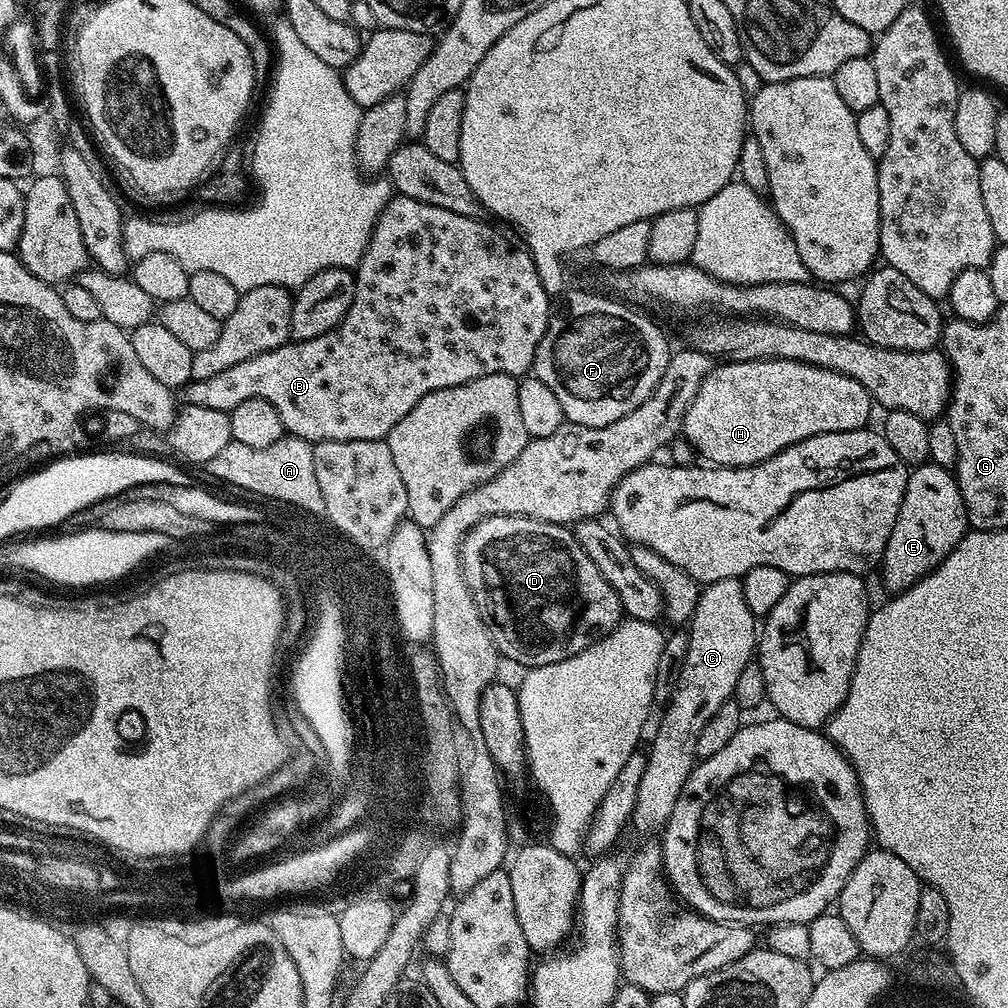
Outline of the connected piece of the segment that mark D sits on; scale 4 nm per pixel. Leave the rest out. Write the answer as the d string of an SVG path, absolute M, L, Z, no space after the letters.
M491 516L482 522L475 524L472 529L464 535L460 541L460 565L464 571L464 581L469 592L472 593L472 600L478 606L478 614L484 619L484 624L496 644L496 651L500 653L505 661L513 660L521 664L521 669L527 670L538 666L550 666L554 662L562 662L606 638L625 619L624 607L620 601L620 595L602 578L602 570L590 562L590 554L586 554L584 547L576 541L576 533L571 527L563 524L550 524L546 520L535 520L529 516Z

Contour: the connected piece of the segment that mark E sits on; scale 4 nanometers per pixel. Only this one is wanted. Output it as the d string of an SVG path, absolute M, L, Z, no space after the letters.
M941 464L915 465L909 471L906 494L898 510L898 522L890 530L890 542L886 542L882 573L889 593L895 594L921 580L927 572L941 564L958 546L958 542L970 531L966 506L956 485L956 477Z

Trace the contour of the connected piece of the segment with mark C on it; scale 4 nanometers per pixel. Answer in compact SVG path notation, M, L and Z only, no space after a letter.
M742 579L719 580L713 584L703 585L698 606L687 625L688 649L682 670L678 674L678 682L672 691L672 699L667 701L664 713L660 716L660 725L652 736L652 745L646 748L648 761L646 774L642 774L642 786L638 786L638 798L632 811L631 827L640 832L659 833L674 810L674 802L678 802L678 794L682 794L682 786L686 786L686 778L696 767L698 757L698 734L706 727L706 722L714 718L714 713L728 700L733 699L738 686L738 678L742 670L753 663L754 653L758 648L758 618L746 606L746 597L742 594Z

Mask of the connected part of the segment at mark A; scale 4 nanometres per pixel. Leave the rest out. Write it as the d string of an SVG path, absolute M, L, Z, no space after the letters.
M285 434L281 440L274 442L274 446L265 446L262 450L242 446L242 442L233 440L214 458L210 458L206 472L232 488L241 488L268 500L281 500L284 503L281 505L291 506L310 516L324 516L326 502L318 487L318 474L314 474L314 445L310 440Z

